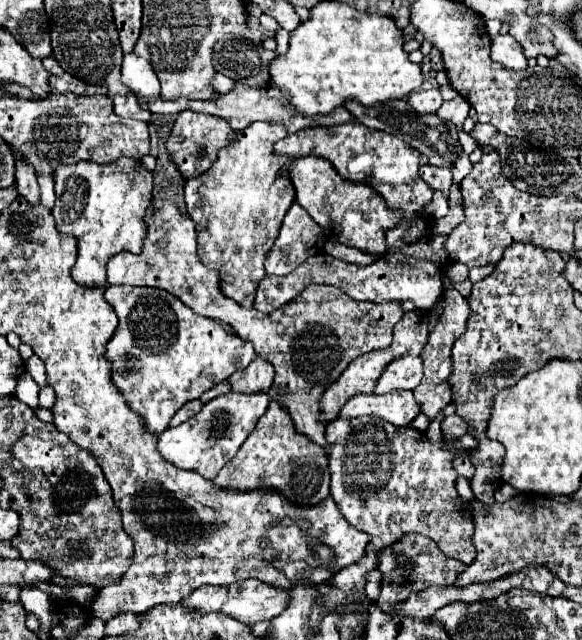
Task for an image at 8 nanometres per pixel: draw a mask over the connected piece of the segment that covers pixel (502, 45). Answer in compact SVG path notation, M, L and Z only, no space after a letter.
M495 36L491 38L491 58L507 70L527 70L527 58L523 56L521 46L515 38L507 36Z

